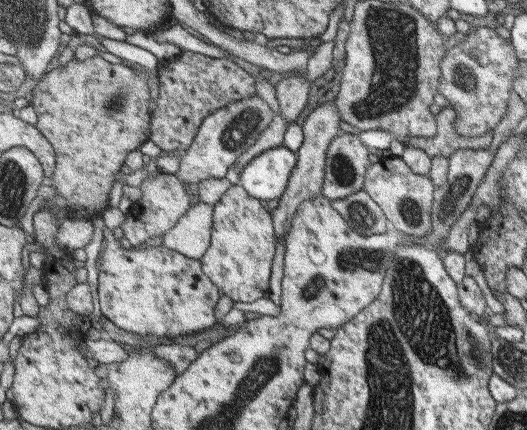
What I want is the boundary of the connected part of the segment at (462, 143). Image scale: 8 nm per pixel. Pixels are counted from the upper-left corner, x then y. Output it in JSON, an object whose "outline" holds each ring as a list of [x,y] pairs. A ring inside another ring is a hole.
{"outline":[[[451,107],[442,108],[435,116],[435,121],[438,124],[437,136],[431,138],[417,136],[412,140],[407,137],[404,143],[405,149],[412,146],[425,152],[429,157],[437,155],[448,157],[460,149],[478,150],[489,148],[491,131],[477,137],[463,137],[453,127],[455,118],[455,111]]]}

